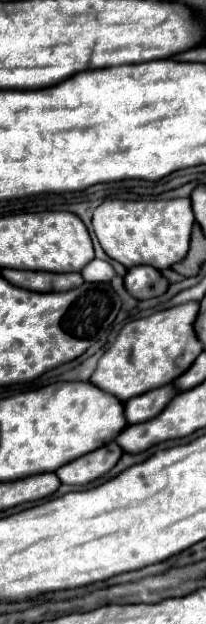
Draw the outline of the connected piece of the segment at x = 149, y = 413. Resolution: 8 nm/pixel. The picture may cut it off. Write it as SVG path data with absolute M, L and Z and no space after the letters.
M175 384L161 386L159 390L151 390L151 394L143 394L139 398L131 398L131 402L125 404L125 416L129 424L139 424L155 418L175 396L179 390L175 390Z

